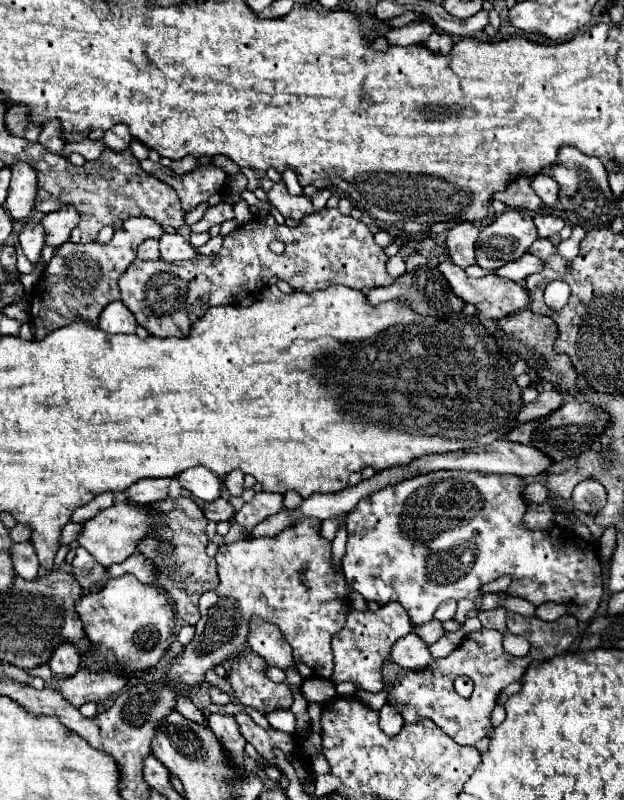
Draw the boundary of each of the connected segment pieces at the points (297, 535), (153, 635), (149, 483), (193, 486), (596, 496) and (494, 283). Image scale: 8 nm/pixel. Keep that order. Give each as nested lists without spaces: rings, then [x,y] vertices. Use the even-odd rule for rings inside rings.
[[[298,516],[290,528],[286,528],[284,532],[280,532],[276,536],[248,538],[248,540],[238,540],[238,542],[220,546],[218,554],[216,554],[220,584],[214,590],[200,596],[202,618],[194,626],[196,636],[184,648],[184,654],[172,662],[168,676],[172,680],[176,680],[182,690],[188,690],[192,686],[198,688],[198,682],[204,680],[204,674],[210,668],[218,666],[226,658],[236,656],[236,652],[240,652],[246,646],[248,620],[252,614],[258,614],[260,618],[270,620],[280,628],[282,636],[292,646],[294,664],[298,666],[300,672],[304,672],[306,678],[316,676],[316,672],[320,668],[326,668],[324,678],[330,678],[332,668],[334,668],[330,640],[336,632],[340,632],[344,628],[346,614],[350,612],[350,604],[348,604],[350,586],[346,584],[342,572],[334,572],[332,562],[330,562],[332,560],[330,548],[332,548],[332,544],[326,538],[322,538],[322,534],[320,534],[320,520],[316,520],[312,516]]]
[[[132,574],[108,580],[98,594],[84,592],[76,602],[76,614],[80,616],[84,632],[94,648],[88,658],[82,658],[82,666],[90,670],[112,670],[116,664],[122,664],[132,672],[152,668],[166,654],[174,638],[172,628],[176,616],[168,596],[154,586],[138,582]]]
[[[144,478],[136,484],[132,484],[130,488],[124,490],[124,498],[130,504],[154,504],[158,500],[164,500],[168,496],[168,486],[170,480],[168,478]]]
[[[194,466],[194,468],[180,472],[178,482],[184,490],[200,498],[202,502],[212,502],[220,498],[220,478],[212,476],[212,472],[204,466]]]
[[[584,480],[576,484],[572,492],[572,504],[576,512],[594,516],[606,506],[606,490],[596,480]]]
[[[450,260],[440,262],[438,268],[440,268],[440,272],[446,276],[446,280],[450,282],[452,292],[454,292],[458,298],[462,298],[464,302],[472,302],[472,304],[478,308],[478,312],[480,312],[482,316],[486,316],[486,318],[500,320],[500,318],[504,318],[504,316],[512,316],[512,314],[516,314],[516,312],[520,312],[520,310],[526,310],[528,304],[530,304],[530,296],[528,296],[528,290],[526,290],[524,284],[510,282],[510,280],[500,278],[500,276],[496,276],[496,274],[488,274],[488,276],[482,276],[482,278],[470,278],[470,276],[466,276],[466,272],[464,272],[460,266],[456,266],[456,264],[450,262]]]

